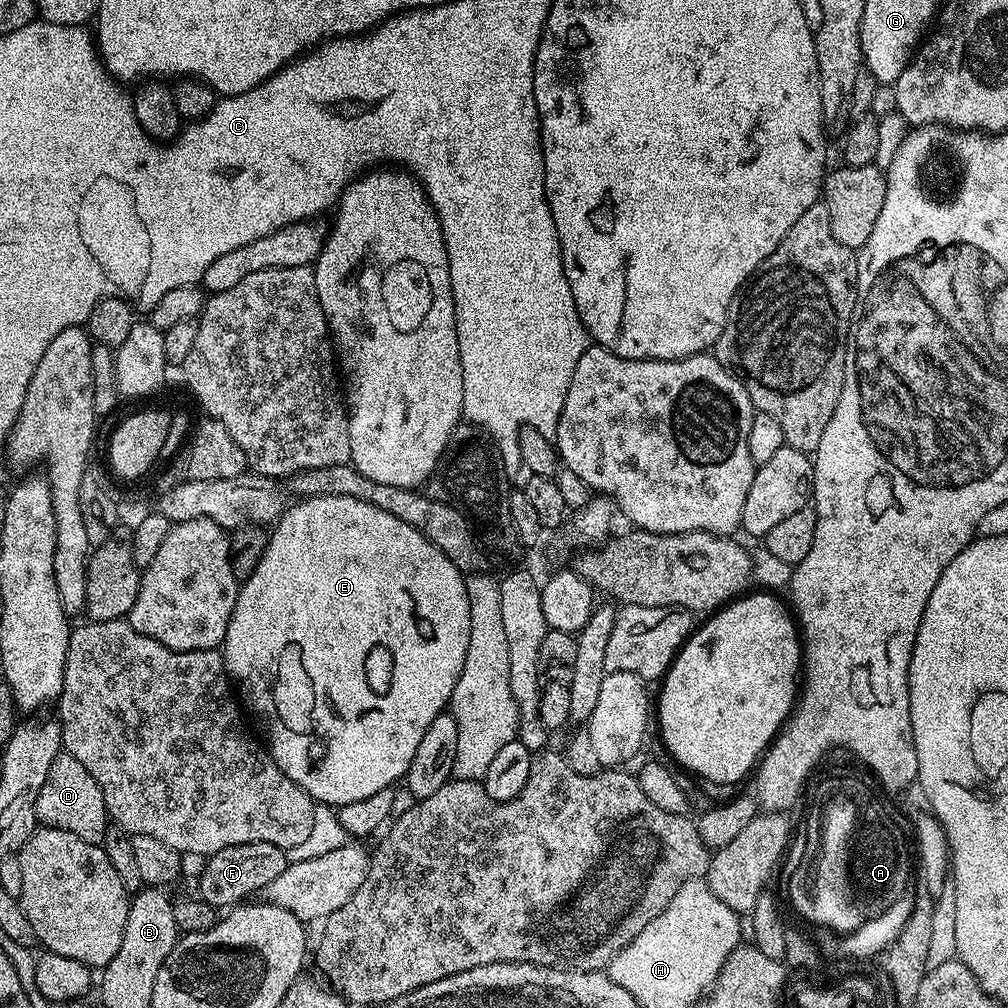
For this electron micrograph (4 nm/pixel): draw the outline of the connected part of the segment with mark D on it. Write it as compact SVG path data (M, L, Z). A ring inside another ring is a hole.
M61 751L54 762L50 762L46 782L42 782L42 790L38 790L36 819L43 827L70 830L70 834L78 834L78 838L91 844L100 844L104 831L110 826L108 807L104 805L98 782L94 782L94 774L66 751Z

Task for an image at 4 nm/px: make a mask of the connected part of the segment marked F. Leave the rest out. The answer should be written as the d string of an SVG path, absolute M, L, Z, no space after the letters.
M246 842L238 846L226 846L203 861L204 869L198 872L200 878L199 899L217 910L228 910L247 901L251 892L259 893L282 870L288 868L290 861L285 849L270 842Z

